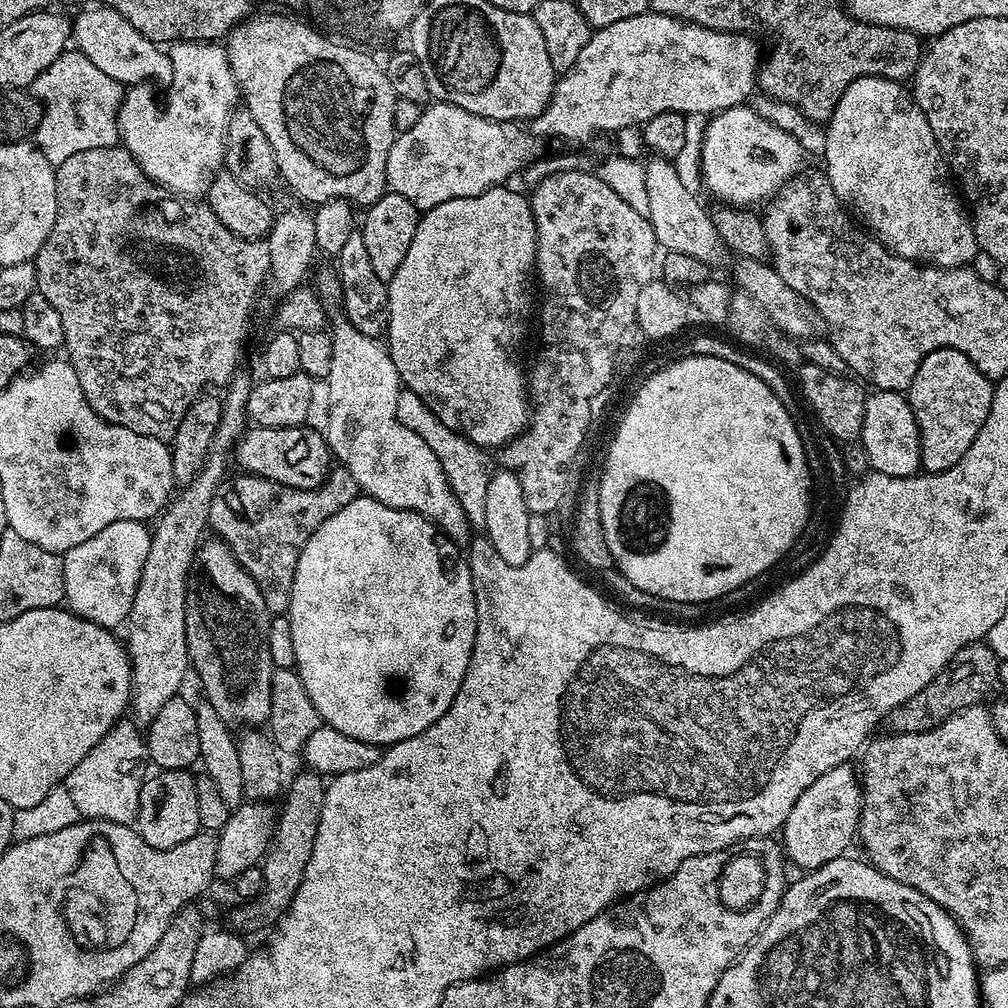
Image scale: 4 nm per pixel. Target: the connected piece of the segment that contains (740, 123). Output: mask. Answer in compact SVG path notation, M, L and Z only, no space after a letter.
M741 106L717 112L707 121L700 151L700 174L706 192L708 188L710 195L720 199L717 201L721 205L760 206L771 200L785 184L797 179L805 171L804 159L806 153L798 138L786 134L786 130L778 130L778 126L759 116L755 107Z

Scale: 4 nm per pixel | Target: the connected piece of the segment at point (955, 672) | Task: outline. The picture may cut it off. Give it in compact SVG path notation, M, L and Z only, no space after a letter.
M988 643L966 645L958 650L947 668L942 669L930 682L926 682L926 686L922 686L918 694L914 694L914 698L902 702L902 706L889 712L886 724L889 724L892 732L921 732L946 722L946 718L981 703L985 699L983 696L992 687L997 687L1000 665L1001 661L996 659L994 650Z

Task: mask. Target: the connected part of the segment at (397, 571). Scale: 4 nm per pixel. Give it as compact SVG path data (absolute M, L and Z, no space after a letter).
M363 494L357 497L357 500L349 499L345 502L338 514L330 514L330 518L326 518L326 522L322 522L322 526L318 526L318 530L310 534L306 546L302 546L286 615L294 637L296 673L302 678L302 686L306 686L306 694L310 694L310 702L314 702L314 710L318 710L321 721L329 728L342 730L342 734L348 735L349 738L358 738L358 742L387 746L402 742L406 738L414 738L414 734L422 734L422 730L434 726L434 722L438 722L438 718L442 718L442 714L450 710L450 702L454 702L454 694L458 694L458 686L462 686L462 678L466 678L470 654L474 650L474 586L467 563L454 565L448 576L444 573L444 560L440 557L440 544L436 541L438 529L432 521L417 512L386 506Z

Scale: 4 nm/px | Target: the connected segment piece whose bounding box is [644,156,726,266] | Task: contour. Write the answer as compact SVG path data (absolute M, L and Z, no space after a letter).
M652 156L649 161L644 164L646 195L650 201L646 215L652 223L657 245L663 251L665 248L665 253L690 254L690 258L698 258L698 262L709 266L722 263L726 255L724 242L714 226L711 211L700 205L701 197L686 190L685 184L678 179L673 161L663 160L660 156Z

